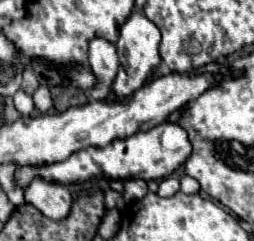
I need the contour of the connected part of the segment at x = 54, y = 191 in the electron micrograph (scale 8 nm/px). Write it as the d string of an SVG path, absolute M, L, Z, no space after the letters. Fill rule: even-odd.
M34 177L30 181L30 185L24 189L24 199L50 219L64 219L72 203L72 195L64 185L42 177Z

